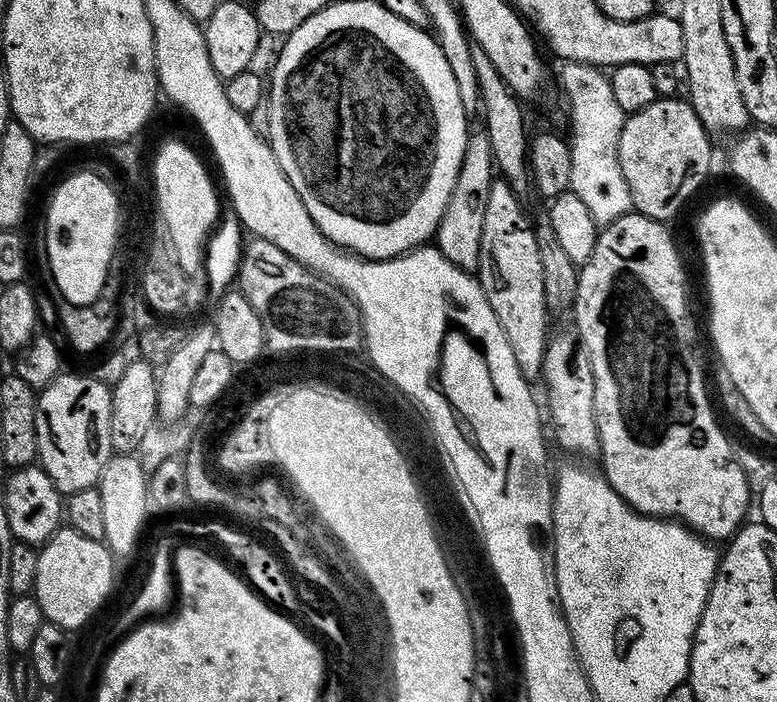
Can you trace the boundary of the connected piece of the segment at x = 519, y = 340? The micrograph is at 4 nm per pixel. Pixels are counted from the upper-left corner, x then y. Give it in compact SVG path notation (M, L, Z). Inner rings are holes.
M493 179L482 225L478 279L490 302L490 310L494 310L502 326L502 334L506 334L506 342L510 342L510 350L514 350L518 370L522 370L522 374L532 382L544 370L544 355L550 339L550 315L543 292L542 259L535 242L533 221L529 213L524 213L520 200L518 193L502 179Z

